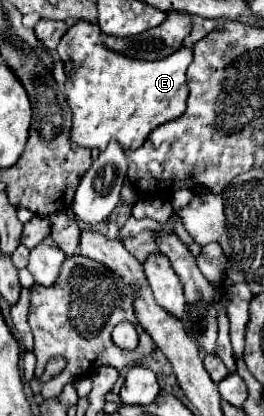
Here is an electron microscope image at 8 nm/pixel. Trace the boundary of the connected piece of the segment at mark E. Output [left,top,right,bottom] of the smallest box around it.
[56,21,192,151]

